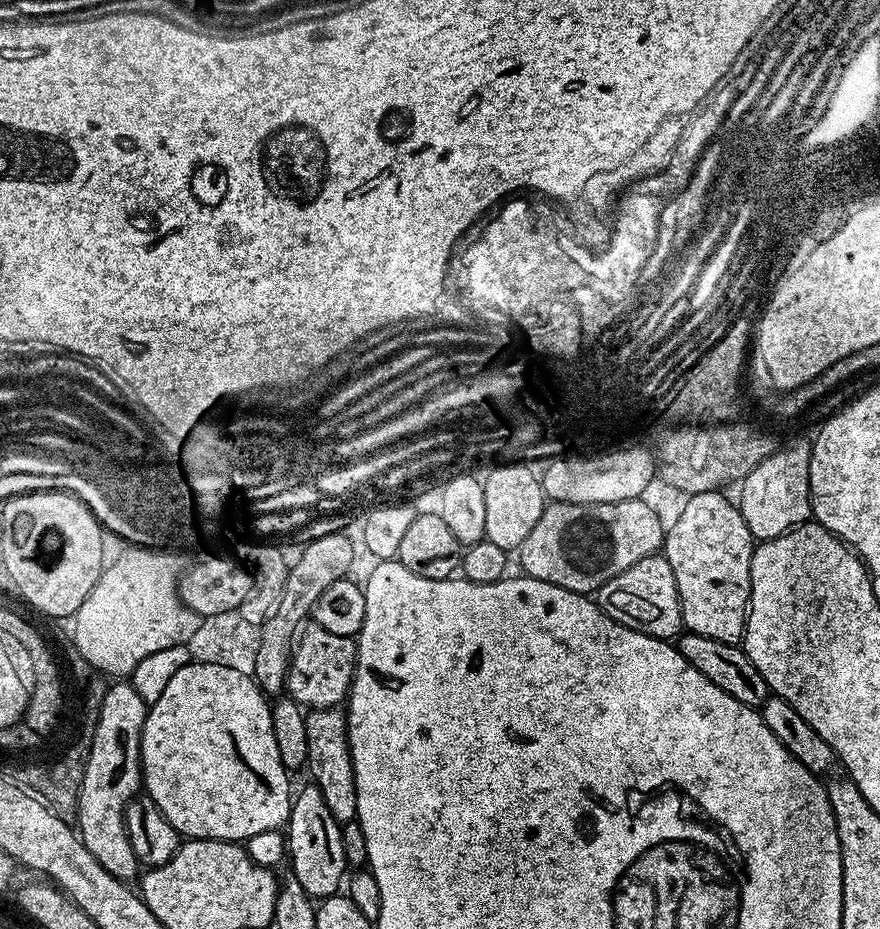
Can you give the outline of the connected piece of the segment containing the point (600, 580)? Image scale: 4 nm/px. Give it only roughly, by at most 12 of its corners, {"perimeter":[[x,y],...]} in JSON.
{"perimeter":[[637,498],[549,503],[523,575],[599,593],[663,549]]}

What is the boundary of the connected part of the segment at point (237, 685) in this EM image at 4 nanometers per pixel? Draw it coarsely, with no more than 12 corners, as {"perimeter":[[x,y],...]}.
{"perimeter":[[188,663],[140,729],[147,799],[181,837],[283,829],[269,697]]}

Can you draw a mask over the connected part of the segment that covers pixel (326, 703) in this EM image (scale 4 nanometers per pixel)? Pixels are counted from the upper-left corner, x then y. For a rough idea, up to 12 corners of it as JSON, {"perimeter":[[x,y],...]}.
{"perimeter":[[299,633],[287,695],[308,710],[343,705],[355,639]]}

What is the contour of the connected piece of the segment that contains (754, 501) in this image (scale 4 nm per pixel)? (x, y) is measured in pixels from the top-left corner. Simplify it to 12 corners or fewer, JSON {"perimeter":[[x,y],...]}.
{"perimeter":[[812,445],[777,447],[739,485],[753,541],[809,523]]}

